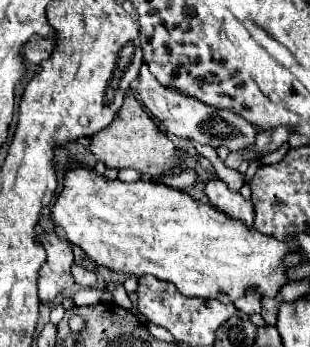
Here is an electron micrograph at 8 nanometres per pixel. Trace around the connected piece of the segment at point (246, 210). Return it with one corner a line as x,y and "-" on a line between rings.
211,179
205,185
205,193
211,201
211,205
215,205
217,209
221,209
223,213
245,221
247,225
253,225
253,203
243,199
241,193
233,193
227,189
227,185
223,181

